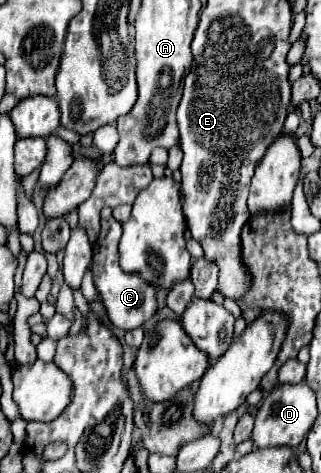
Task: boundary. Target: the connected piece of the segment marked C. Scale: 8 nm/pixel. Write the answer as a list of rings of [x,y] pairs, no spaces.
[[[114,218],[102,220],[102,230],[98,234],[98,240],[94,242],[94,284],[100,292],[100,298],[106,306],[108,318],[116,328],[132,330],[142,326],[154,312],[156,312],[156,288],[142,280],[138,272],[124,272],[118,262],[118,240],[122,236],[122,224]]]

